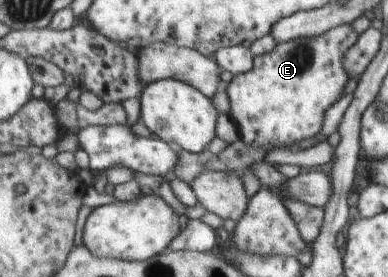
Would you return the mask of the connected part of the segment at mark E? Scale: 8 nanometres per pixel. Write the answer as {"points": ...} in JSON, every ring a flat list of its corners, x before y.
{"points":[[344,24,333,29,329,29,327,33,319,35,319,37,299,37,298,40,277,44,277,47,275,47,271,53,254,57,253,67,250,71,233,76,231,82,225,86,225,90,229,96,229,105,231,106,231,111,229,111,228,115,230,120,237,127,237,131,239,131,239,135,241,136,243,143,251,145,254,148,269,146,287,147,317,135,321,129,325,111,327,111,327,109,329,109,332,105,335,105,335,103,342,98,343,93,346,92,345,85,348,83,349,77,347,71,345,71,343,67,343,55,345,55,345,53,347,53,347,51,355,45,355,41,357,41,357,39,359,39,359,33,354,31,353,25,351,24]]}

